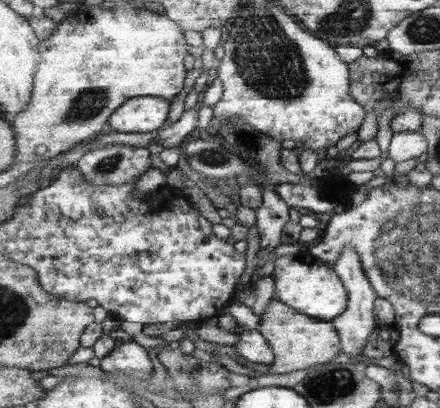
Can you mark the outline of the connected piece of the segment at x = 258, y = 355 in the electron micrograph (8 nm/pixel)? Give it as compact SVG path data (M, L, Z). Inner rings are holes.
M241 329L239 334L241 338L236 343L238 353L249 361L264 363L271 367L276 355L267 338L257 329Z

